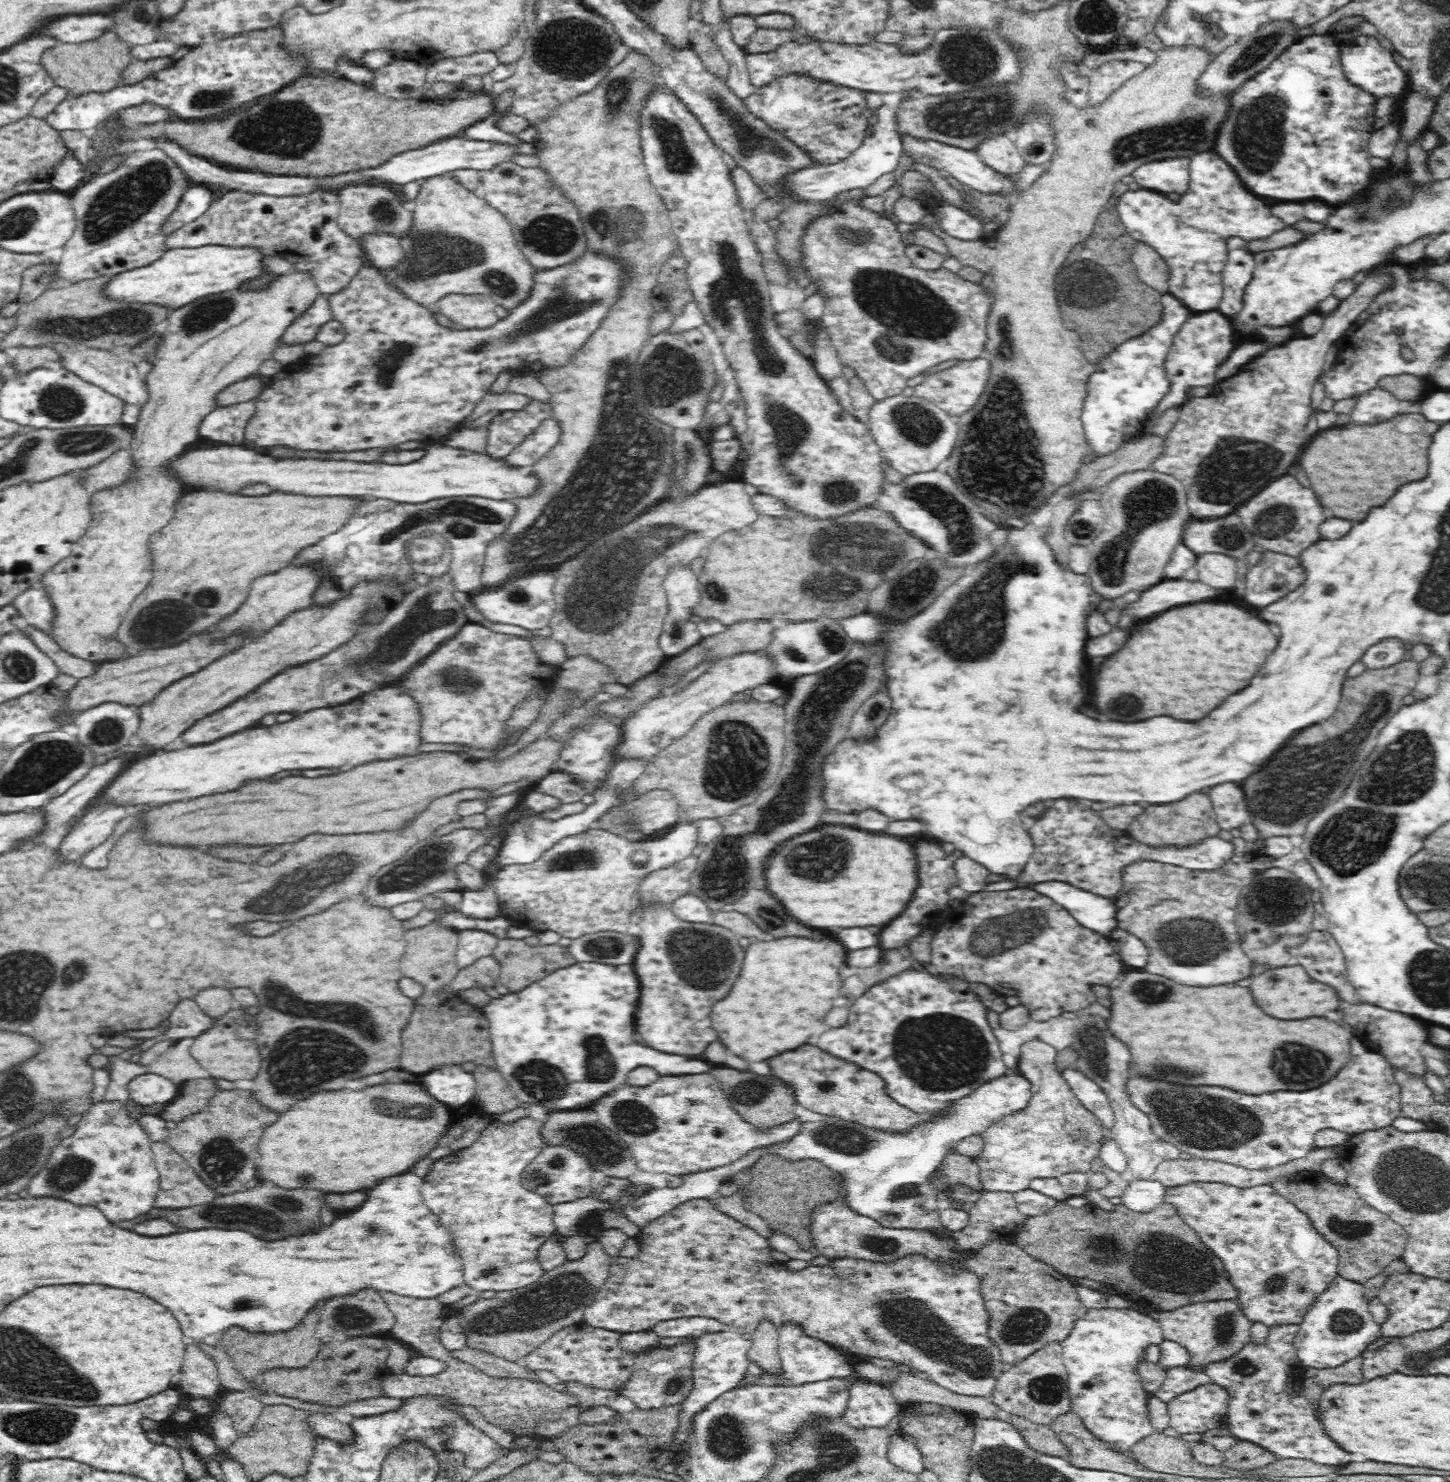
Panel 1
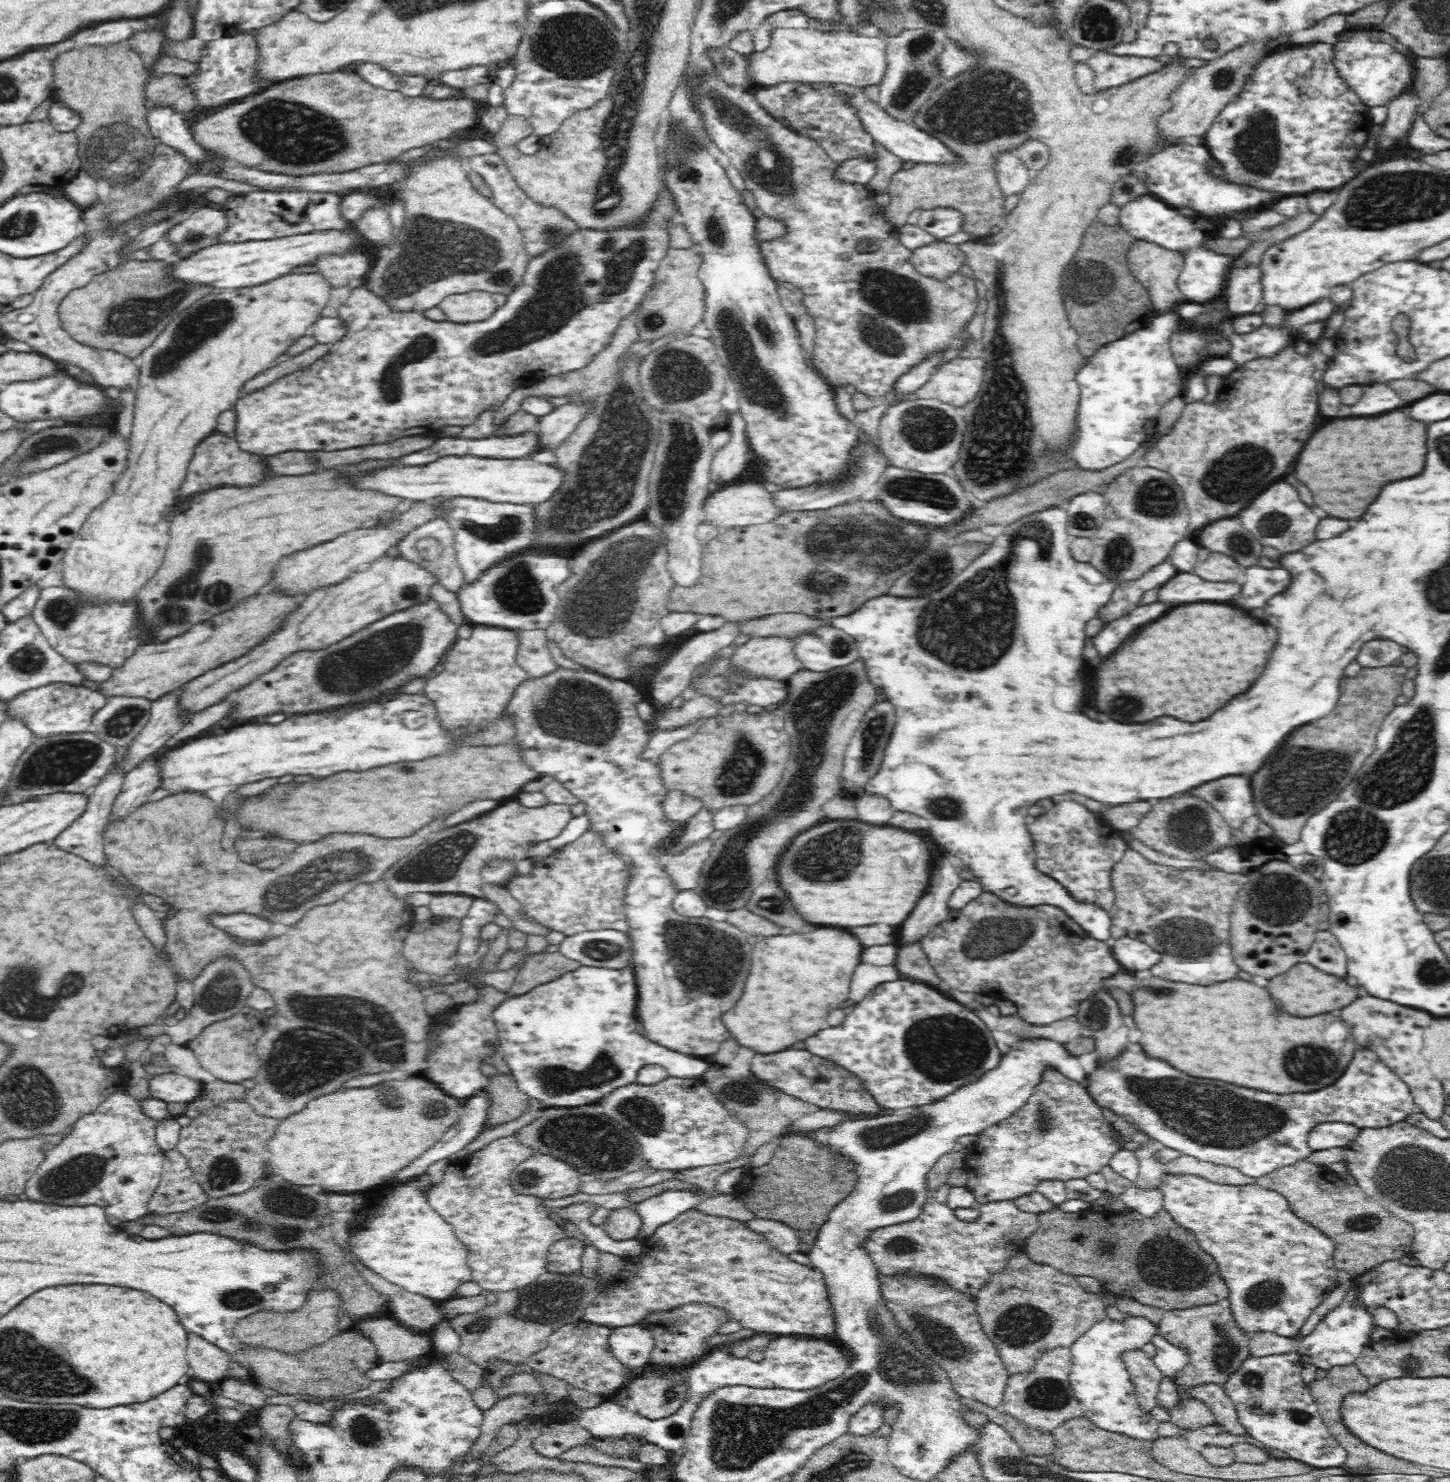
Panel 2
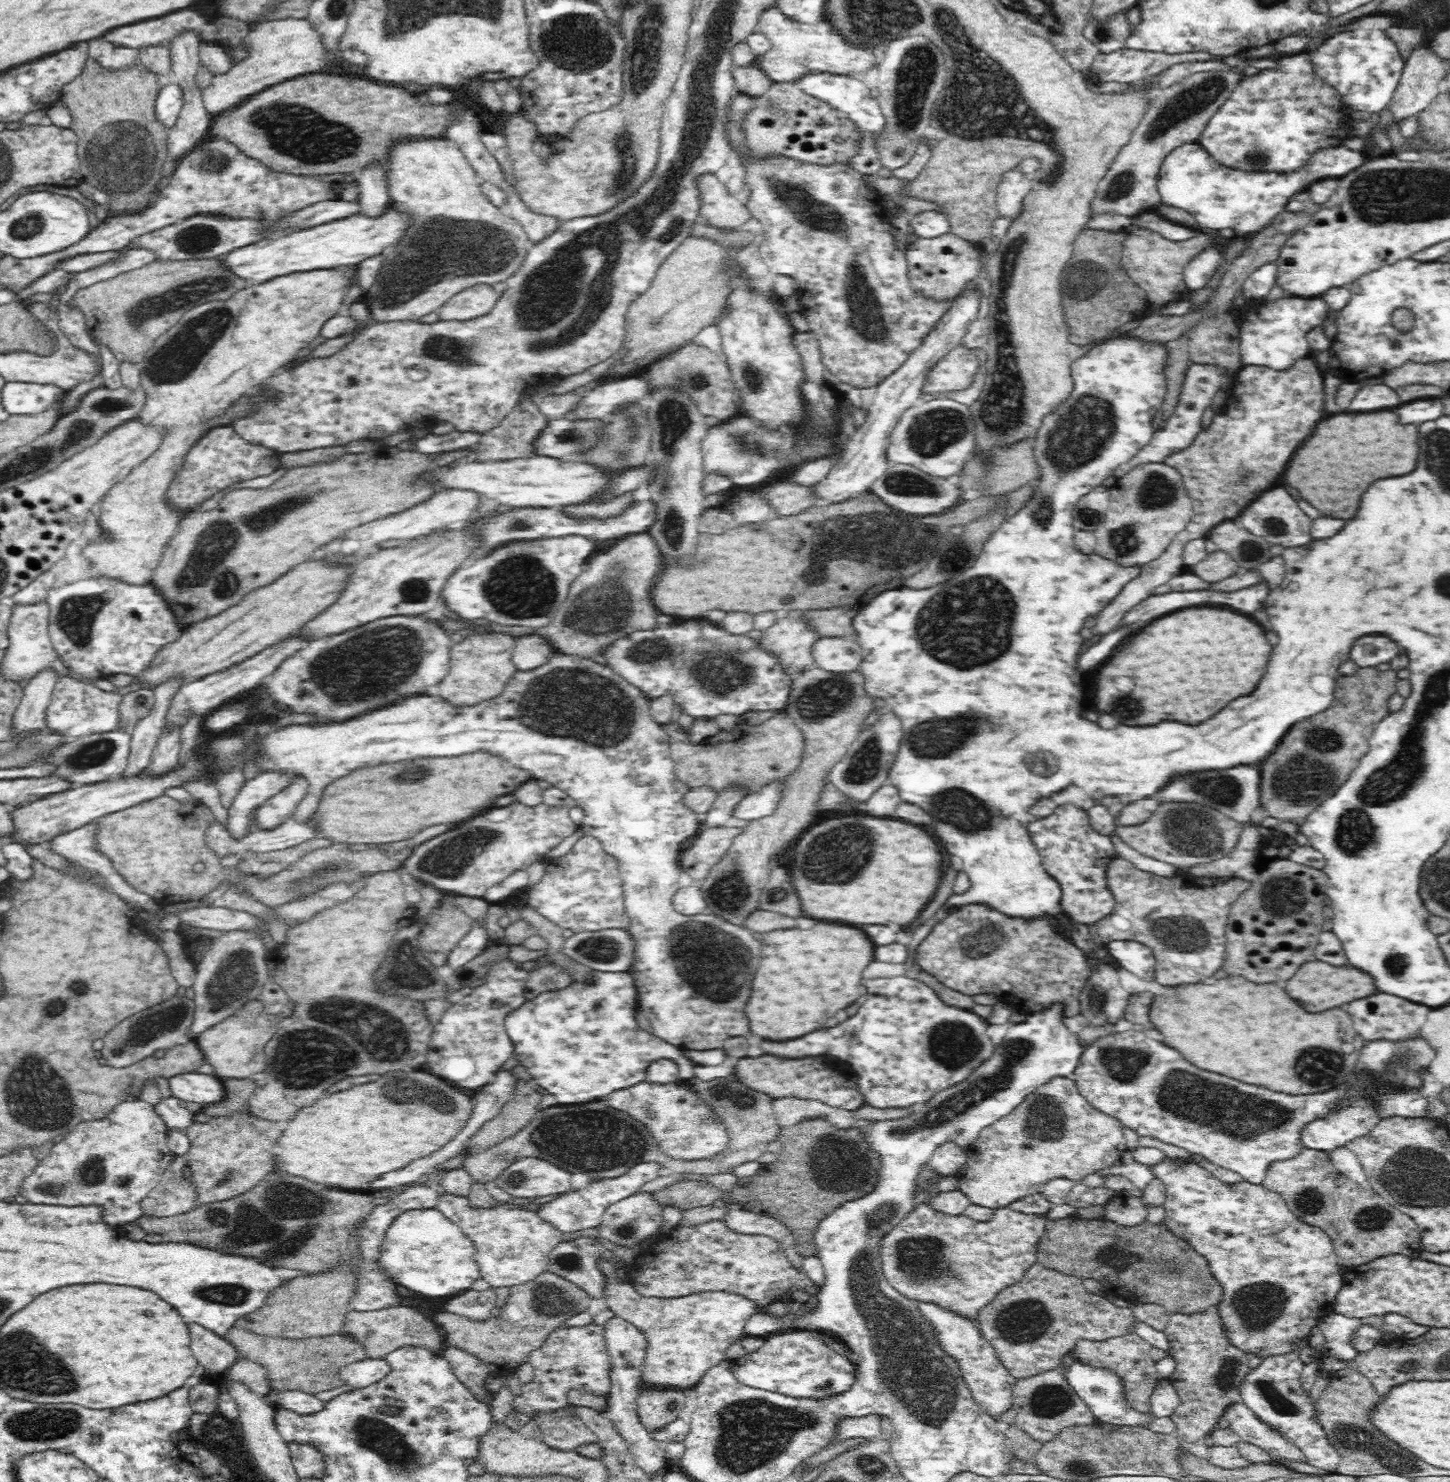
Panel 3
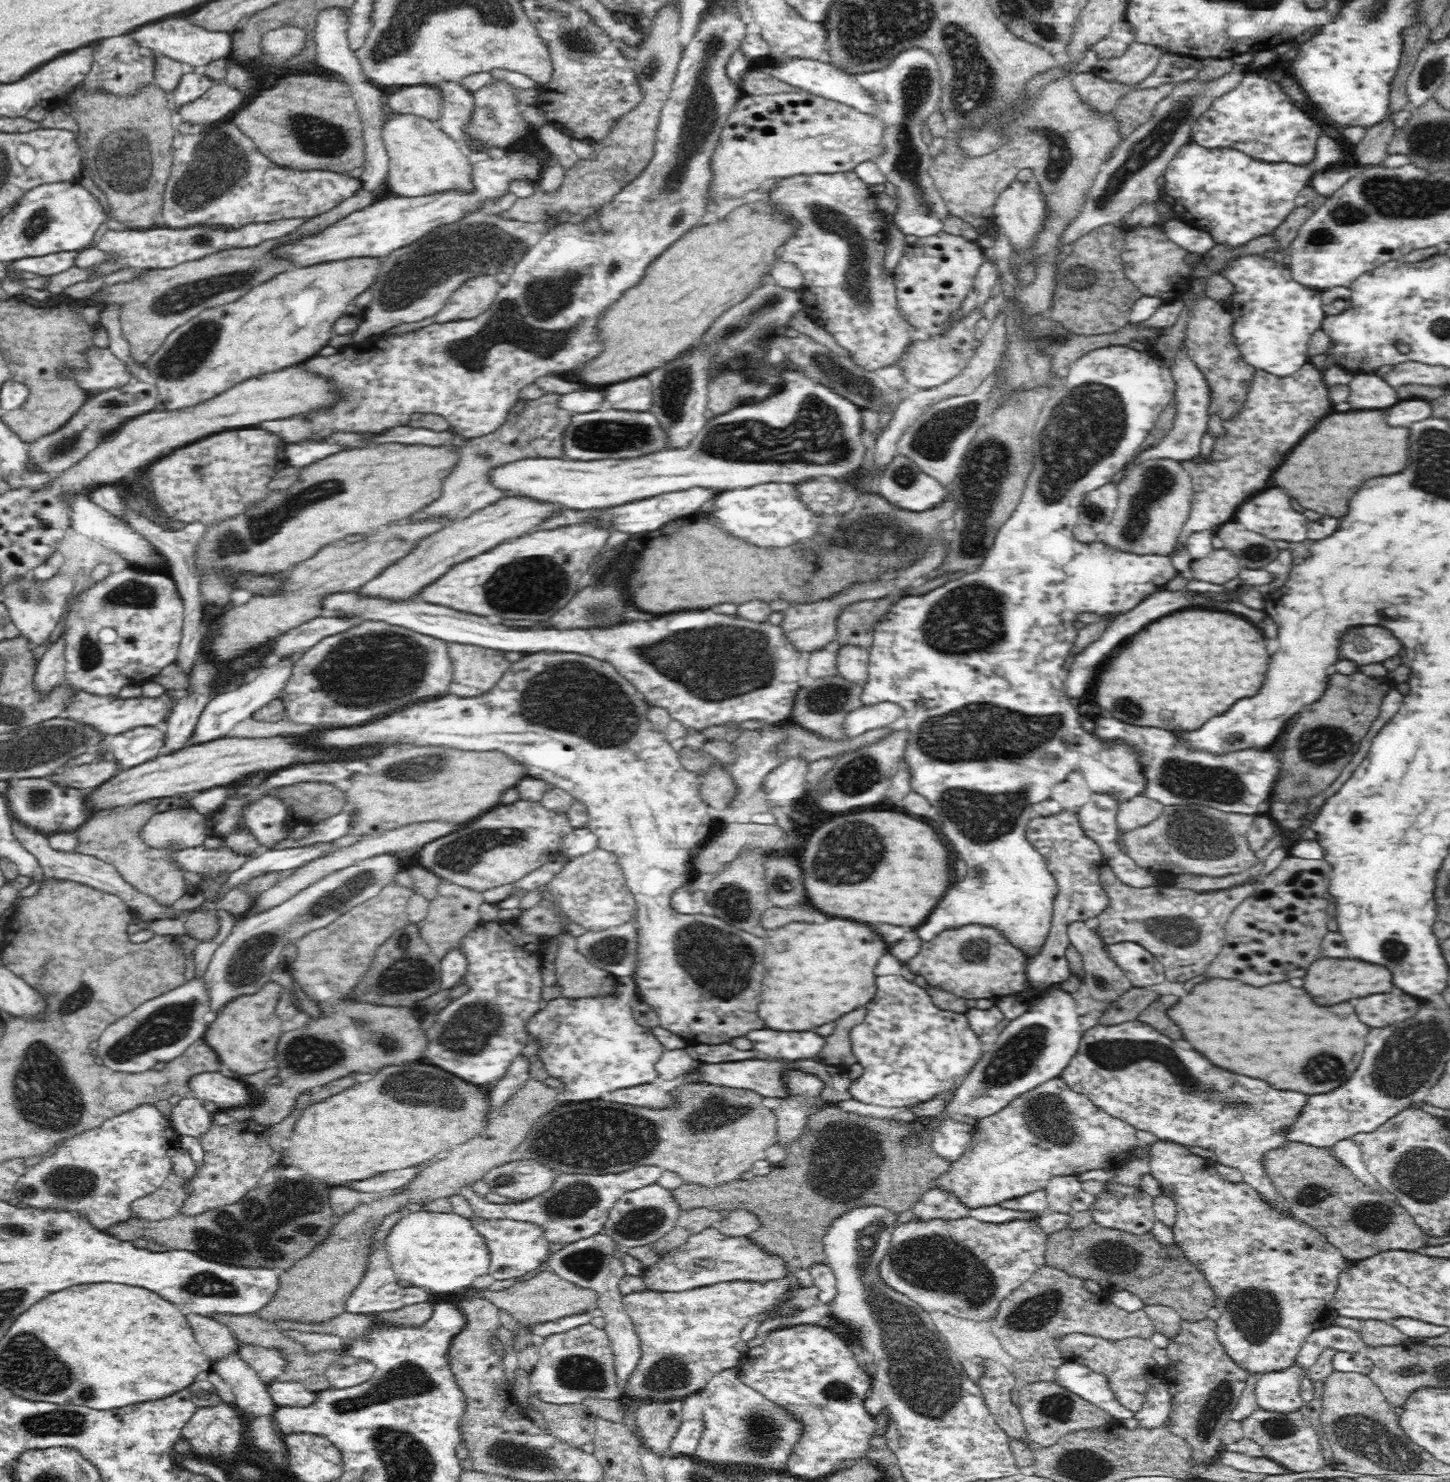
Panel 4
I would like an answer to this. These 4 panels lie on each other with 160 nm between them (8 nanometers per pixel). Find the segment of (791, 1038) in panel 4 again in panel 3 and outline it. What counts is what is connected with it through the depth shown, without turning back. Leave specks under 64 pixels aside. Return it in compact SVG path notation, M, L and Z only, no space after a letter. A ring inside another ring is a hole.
M880 978L880 980L868 980L866 982L866 994L862 996L864 1002L860 1004L858 1012L844 1020L842 1024L834 1026L834 1028L824 1028L824 1030L816 1030L816 1032L810 1032L798 1040L790 1040L790 1044L766 1044L762 1042L762 1048L766 1054L778 1054L778 1056L831 1056L837 1060L839 1066L847 1067L847 1069L856 1075L857 1087L862 1095L867 1098L867 1105L873 1108L913 1108L913 1105L922 1102L930 1101L936 1094L941 1091L946 1091L948 1088L956 1086L956 1084L968 1079L979 1067L982 1067L997 1051L997 1046L992 1044L990 1036L988 1036L988 1022L980 1016L976 1016L974 1012L968 1012L968 1010L960 1010L956 1006L948 1006L944 1004L944 1001L940 1000L940 997L936 996L937 992L934 992L932 988L928 988L926 984L918 982L918 980L910 980L910 978Z

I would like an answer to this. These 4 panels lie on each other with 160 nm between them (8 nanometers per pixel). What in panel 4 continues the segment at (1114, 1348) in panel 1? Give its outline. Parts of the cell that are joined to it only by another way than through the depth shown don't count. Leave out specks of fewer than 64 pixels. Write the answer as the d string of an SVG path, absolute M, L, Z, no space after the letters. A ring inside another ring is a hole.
M1065 1360L1064 1364L1057 1368L1054 1379L1075 1395L1107 1412L1112 1419L1131 1420L1135 1416L1134 1412L1114 1396L1108 1377L1102 1373L1090 1371L1084 1365Z

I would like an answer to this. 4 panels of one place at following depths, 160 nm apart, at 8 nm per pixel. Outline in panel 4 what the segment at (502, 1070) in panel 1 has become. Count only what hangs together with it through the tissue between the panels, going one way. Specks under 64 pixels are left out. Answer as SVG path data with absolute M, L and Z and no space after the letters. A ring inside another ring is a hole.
M617 976L614 994L610 996L594 996L594 998L553 998L544 1002L543 1007L532 1013L523 1024L524 1031L538 1044L536 1058L542 1062L546 1074L560 1082L560 1091L568 1092L568 1100L586 1102L602 1098L606 1092L614 1092L618 1088L630 1088L648 1084L656 1080L654 1064L664 1054L664 1046L654 1038L654 1034L638 1026L630 1002L636 996L636 984L630 976Z

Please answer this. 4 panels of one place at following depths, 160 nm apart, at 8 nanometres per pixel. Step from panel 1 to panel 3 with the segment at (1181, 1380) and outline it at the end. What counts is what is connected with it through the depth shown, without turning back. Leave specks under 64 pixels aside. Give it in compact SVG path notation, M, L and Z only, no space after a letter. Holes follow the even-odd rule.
M1244 1403L1229 1404L1221 1416L1240 1440L1273 1453L1273 1462L1282 1459L1305 1462L1305 1458L1297 1448L1281 1438L1277 1432L1259 1422Z

